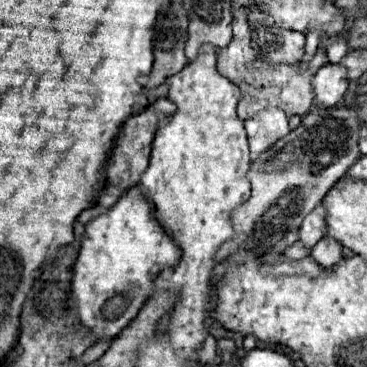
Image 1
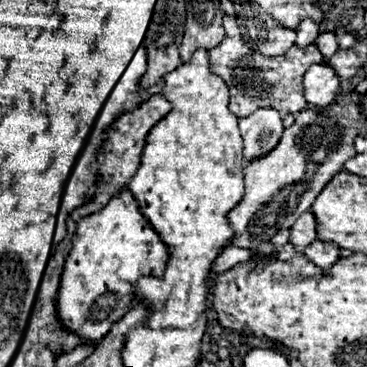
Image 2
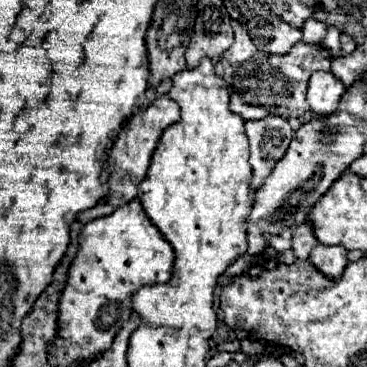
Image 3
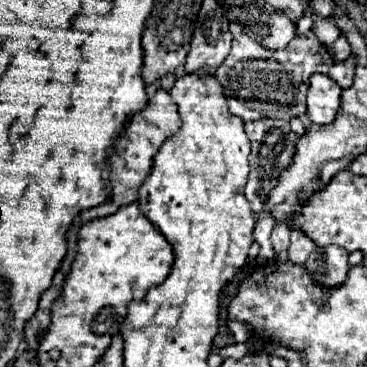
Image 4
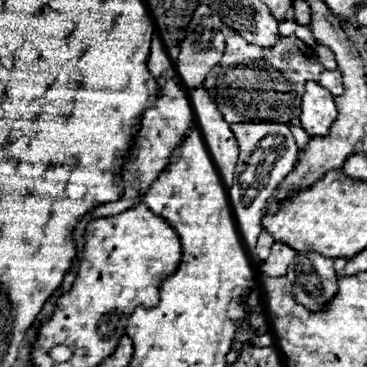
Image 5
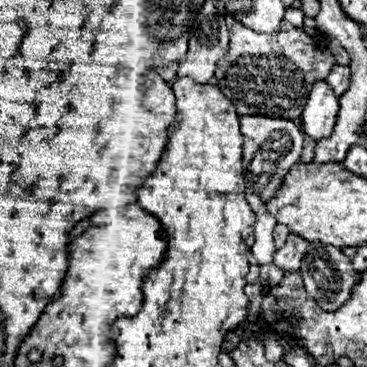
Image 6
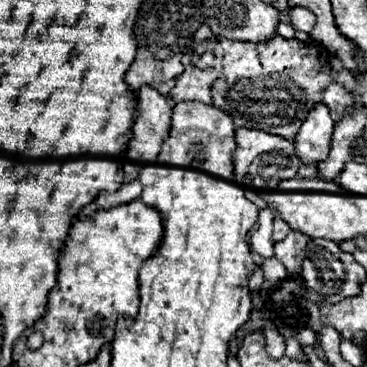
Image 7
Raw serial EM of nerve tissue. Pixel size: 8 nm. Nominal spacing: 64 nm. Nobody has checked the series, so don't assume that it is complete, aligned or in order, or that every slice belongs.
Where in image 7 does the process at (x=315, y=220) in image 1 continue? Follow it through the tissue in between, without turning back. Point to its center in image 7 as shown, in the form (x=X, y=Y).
(x=291, y=252)

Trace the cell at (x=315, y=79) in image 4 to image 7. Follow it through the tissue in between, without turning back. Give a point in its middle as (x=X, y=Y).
(x=313, y=145)

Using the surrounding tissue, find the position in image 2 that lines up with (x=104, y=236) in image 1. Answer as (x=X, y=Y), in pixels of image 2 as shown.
(x=96, y=233)

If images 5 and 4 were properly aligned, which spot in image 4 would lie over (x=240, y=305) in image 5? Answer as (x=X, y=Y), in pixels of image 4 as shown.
(x=224, y=311)

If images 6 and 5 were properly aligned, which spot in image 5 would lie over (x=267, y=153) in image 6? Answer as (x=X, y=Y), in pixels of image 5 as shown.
(x=258, y=160)

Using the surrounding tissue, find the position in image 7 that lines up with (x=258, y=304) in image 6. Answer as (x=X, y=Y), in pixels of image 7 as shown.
(x=259, y=300)

